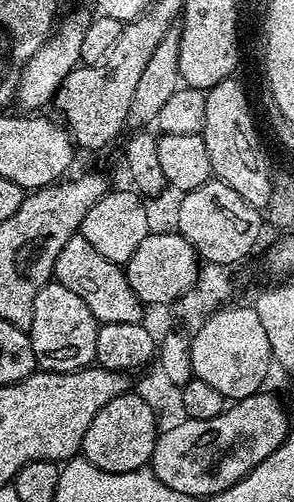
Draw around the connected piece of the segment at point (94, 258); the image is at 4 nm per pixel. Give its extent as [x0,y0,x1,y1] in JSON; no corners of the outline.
[53,233,145,324]

